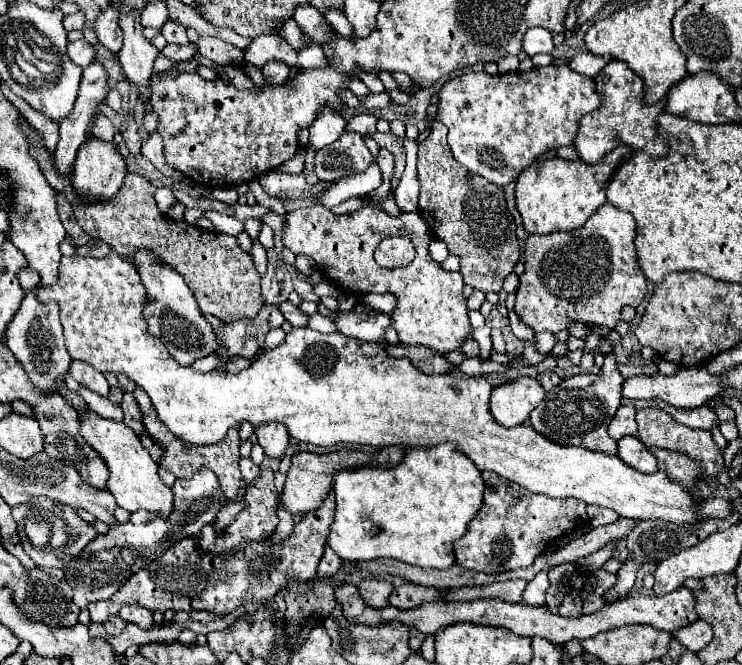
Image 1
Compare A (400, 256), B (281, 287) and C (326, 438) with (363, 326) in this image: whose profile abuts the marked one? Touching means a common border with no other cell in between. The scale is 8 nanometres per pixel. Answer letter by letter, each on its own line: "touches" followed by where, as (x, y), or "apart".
A: apart
B: apart
C: touches (357, 338)

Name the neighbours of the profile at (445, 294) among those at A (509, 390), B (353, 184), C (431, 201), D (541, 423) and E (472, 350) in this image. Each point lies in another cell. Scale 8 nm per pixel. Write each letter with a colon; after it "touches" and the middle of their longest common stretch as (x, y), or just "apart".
A: apart
B: touches (324, 206)
C: touches (425, 224)
D: apart
E: touches (462, 343)

